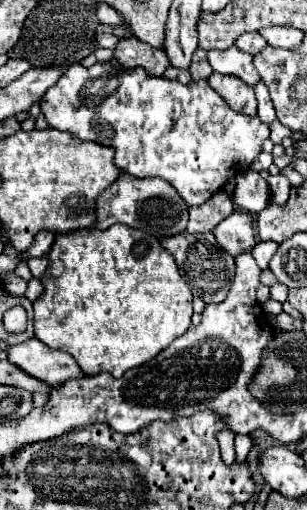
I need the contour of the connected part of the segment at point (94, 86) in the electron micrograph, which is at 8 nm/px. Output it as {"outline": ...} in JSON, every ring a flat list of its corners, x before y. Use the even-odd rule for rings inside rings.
{"outline":[[116,58,104,64,96,62,90,68,72,64,66,74,46,90,40,104,48,126,102,146,112,146,116,150,114,164,122,168,122,172,136,178,166,178,190,206,204,204,214,192,224,188,230,176,250,168,252,160,262,152,262,142,270,136,268,124,260,122,260,118,232,112,222,96,208,86,208,80,180,84,178,80,150,76,144,68,122,68]]}

